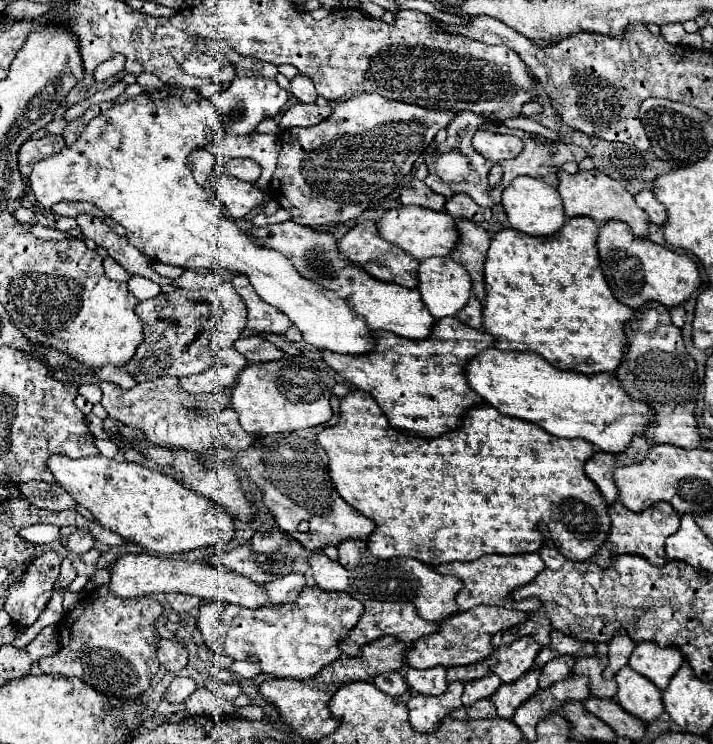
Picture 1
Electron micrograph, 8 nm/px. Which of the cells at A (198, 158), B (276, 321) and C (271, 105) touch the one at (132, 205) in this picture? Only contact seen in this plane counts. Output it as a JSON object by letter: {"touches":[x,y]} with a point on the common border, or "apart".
{"A":{"touches":[187,161]},"B":{"touches":[262,298]},"C":{"touches":[218,115]}}

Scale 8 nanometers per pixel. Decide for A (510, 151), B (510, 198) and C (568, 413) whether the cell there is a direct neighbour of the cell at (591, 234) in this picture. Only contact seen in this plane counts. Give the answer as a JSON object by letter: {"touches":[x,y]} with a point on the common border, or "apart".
{"A":"apart","B":{"touches":[537,235]},"C":{"touches":[551,363]}}

